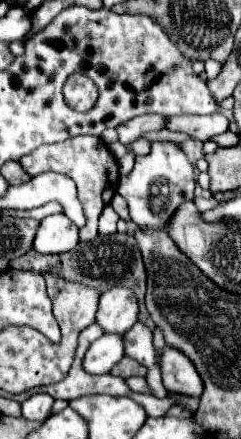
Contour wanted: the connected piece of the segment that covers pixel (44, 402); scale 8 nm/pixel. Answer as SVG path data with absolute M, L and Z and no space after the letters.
M34 394L22 404L22 416L26 420L40 420L44 422L50 414L54 398L50 394Z

